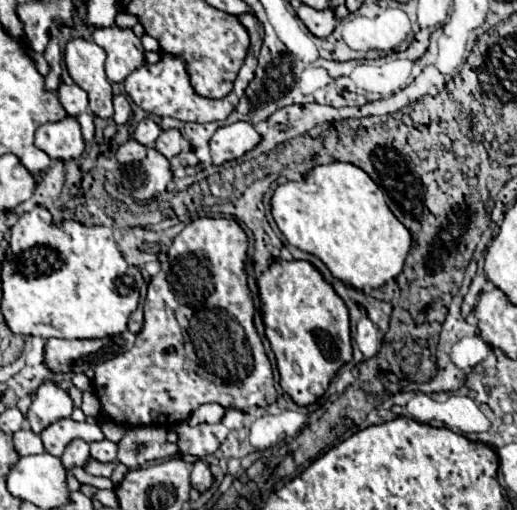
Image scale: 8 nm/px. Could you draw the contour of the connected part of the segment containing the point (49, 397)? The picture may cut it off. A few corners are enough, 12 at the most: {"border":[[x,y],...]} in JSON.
{"border":[[45,380],[27,412],[39,434],[51,422],[69,418],[73,400]]}

